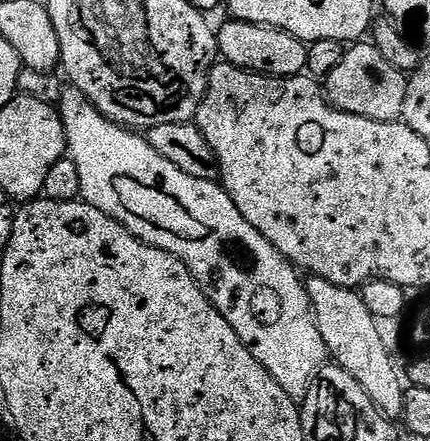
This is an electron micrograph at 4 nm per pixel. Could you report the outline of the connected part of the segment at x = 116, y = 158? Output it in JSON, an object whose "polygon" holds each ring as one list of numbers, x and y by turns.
{"polygon":[[66,86,62,97,56,100,56,107,66,127,68,158,72,162,76,162,76,171,80,174,81,199,85,203,91,204,96,210,108,214,116,222,123,224,136,239,151,244,153,248,170,252,177,260,184,262,184,266,188,266,192,278,200,286,202,293,209,298,212,306,216,306,216,310,228,322,228,326,232,326,232,330,236,330,240,342,244,342,244,346,252,354,252,358,256,358,256,362,260,362,260,366,264,366,264,370,268,370,268,374,272,374,272,378,276,378,276,382,280,382,280,387,284,389,284,394,288,394,288,398,301,402,312,386,314,375,327,363,328,353,324,346,324,338,320,338,320,330,316,326,314,317,314,307,310,305,310,299,299,269,286,260,284,254,280,254,280,250,276,250,276,246,272,246,272,242,268,242,268,238,264,238,264,234,260,234,260,230,256,230,256,226,252,226,252,222,248,222,248,218,244,218,244,214,240,214,240,210,236,210,236,202,232,202,232,198,221,183,204,178,192,178,192,174,184,174,184,170,180,170,180,166,172,166,172,162,168,162,168,158,164,158,164,154,156,154,156,150,152,150,149,139,145,135,109,120,100,109,95,108,87,100,79,88]]}

